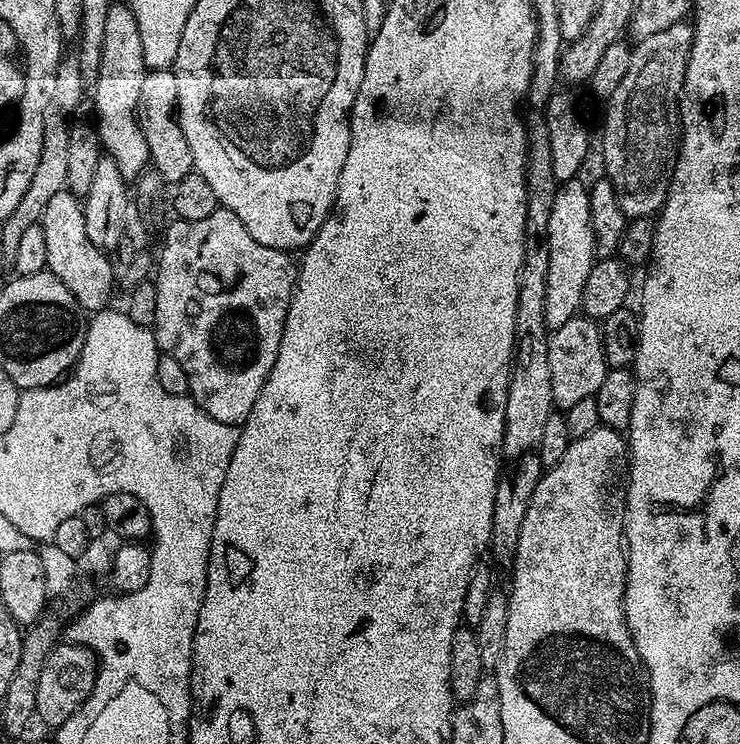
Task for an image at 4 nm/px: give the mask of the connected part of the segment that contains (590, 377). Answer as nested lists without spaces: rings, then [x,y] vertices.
[[[577,314],[570,322],[562,322],[548,337],[550,346],[550,390],[557,409],[567,410],[582,398],[595,396],[602,378],[608,373],[608,363],[600,341],[600,326],[591,316]]]

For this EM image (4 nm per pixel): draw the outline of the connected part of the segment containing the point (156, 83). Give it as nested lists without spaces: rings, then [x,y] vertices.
[[[153,68],[142,78],[142,91],[138,94],[138,110],[136,117],[142,130],[142,138],[146,138],[146,150],[151,167],[160,176],[165,185],[175,186],[194,170],[194,154],[190,154],[190,145],[186,142],[186,134],[182,134],[180,118],[176,111],[178,102],[178,78],[172,68]]]

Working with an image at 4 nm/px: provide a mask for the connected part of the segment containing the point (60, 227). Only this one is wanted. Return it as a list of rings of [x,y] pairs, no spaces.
[[[63,190],[54,194],[47,202],[44,213],[39,220],[42,234],[46,234],[46,262],[47,271],[74,294],[85,313],[95,314],[109,307],[114,288],[114,272],[112,276],[113,261],[109,253],[103,248],[94,246],[90,237],[86,235],[84,225],[84,205],[73,192]]]

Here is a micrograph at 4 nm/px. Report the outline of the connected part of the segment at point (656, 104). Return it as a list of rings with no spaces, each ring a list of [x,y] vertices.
[[[681,22],[661,30],[659,34],[650,34],[650,38],[639,41],[632,48],[630,70],[626,78],[618,82],[618,90],[606,102],[604,112],[604,168],[606,179],[614,186],[618,206],[629,220],[652,218],[663,208],[670,182],[674,174],[676,159],[680,157],[680,91],[686,78],[688,52],[692,48],[693,25]]]

